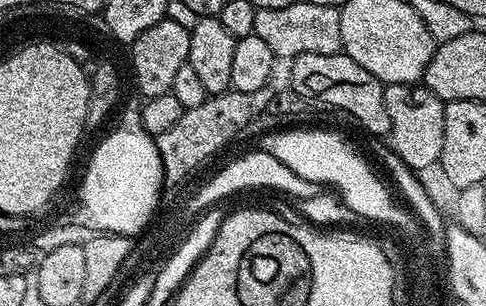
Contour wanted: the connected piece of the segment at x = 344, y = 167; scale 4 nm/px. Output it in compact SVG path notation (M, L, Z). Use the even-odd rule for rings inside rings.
M289 127L286 131L277 130L266 130L262 134L265 136L262 137L259 147L287 165L291 173L299 177L308 176L310 183L341 187L345 199L349 199L349 203L353 203L357 211L365 211L365 215L377 215L377 219L391 219L397 215L389 199L391 191L386 180L376 170L373 172L369 168L368 161L343 136L336 135L333 131L320 131L317 127Z

